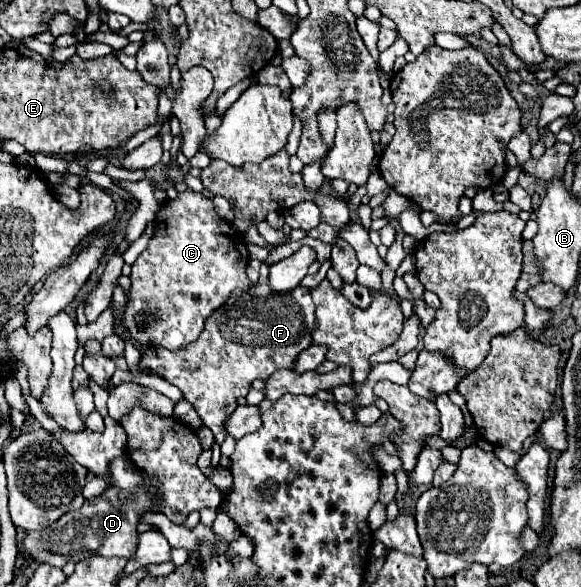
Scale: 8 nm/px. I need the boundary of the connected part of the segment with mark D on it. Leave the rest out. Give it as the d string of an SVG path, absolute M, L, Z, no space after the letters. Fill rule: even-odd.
M107 487L99 497L87 499L79 511L65 513L51 527L27 531L21 543L21 551L37 563L47 563L53 567L63 567L67 561L77 563L91 555L127 559L137 547L135 525L139 523L139 515L149 511L149 505L151 501L143 491L139 491L135 497L133 493L125 493L123 489Z

